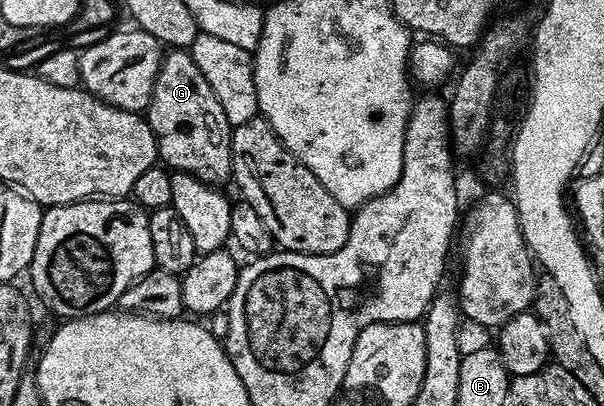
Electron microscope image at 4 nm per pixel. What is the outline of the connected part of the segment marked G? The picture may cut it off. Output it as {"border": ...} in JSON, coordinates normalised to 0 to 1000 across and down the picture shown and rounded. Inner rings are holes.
{"border":[[[285,116],[270,133],[242,296],[258,335],[263,394],[280,419],[311,426],[353,461],[363,458],[363,446],[376,448],[382,438],[386,310],[376,298],[341,187],[303,118]]]}

